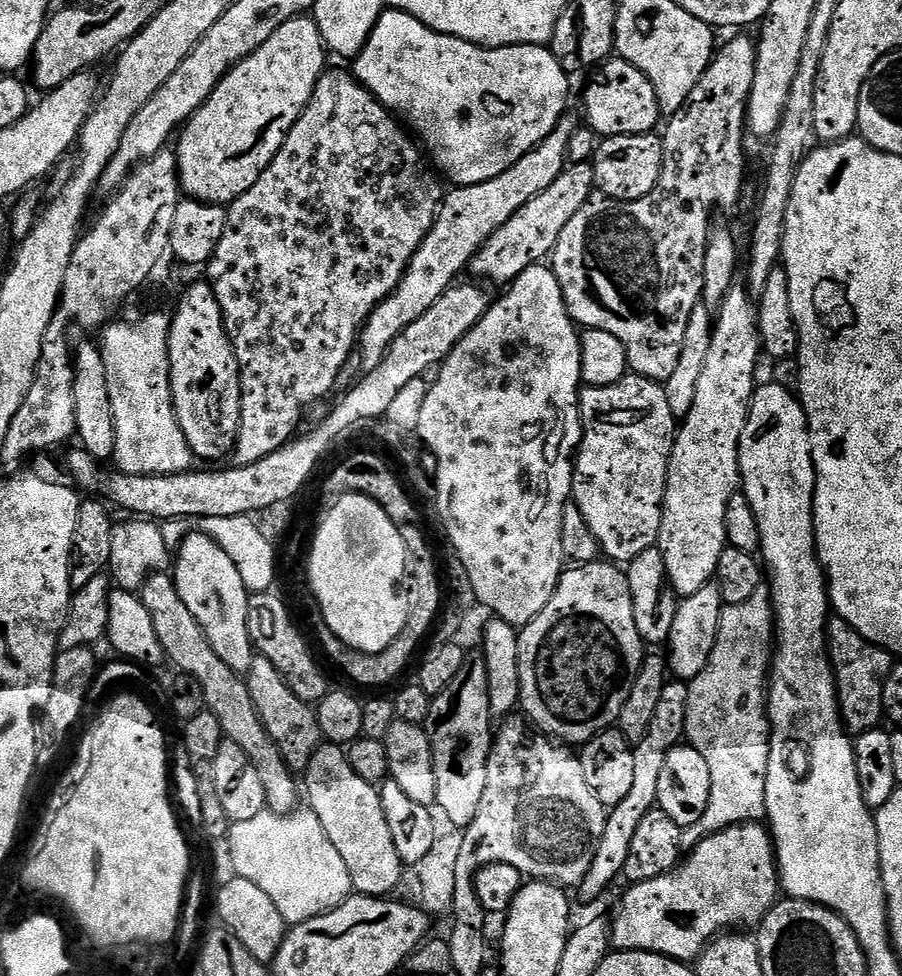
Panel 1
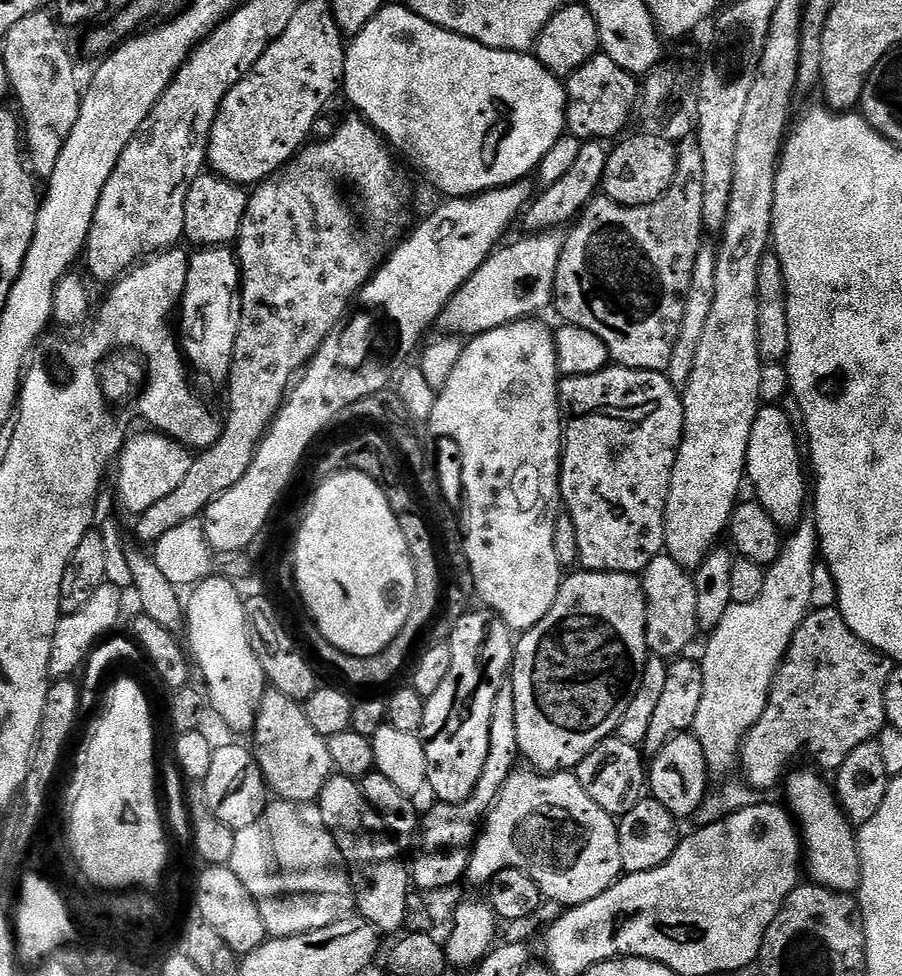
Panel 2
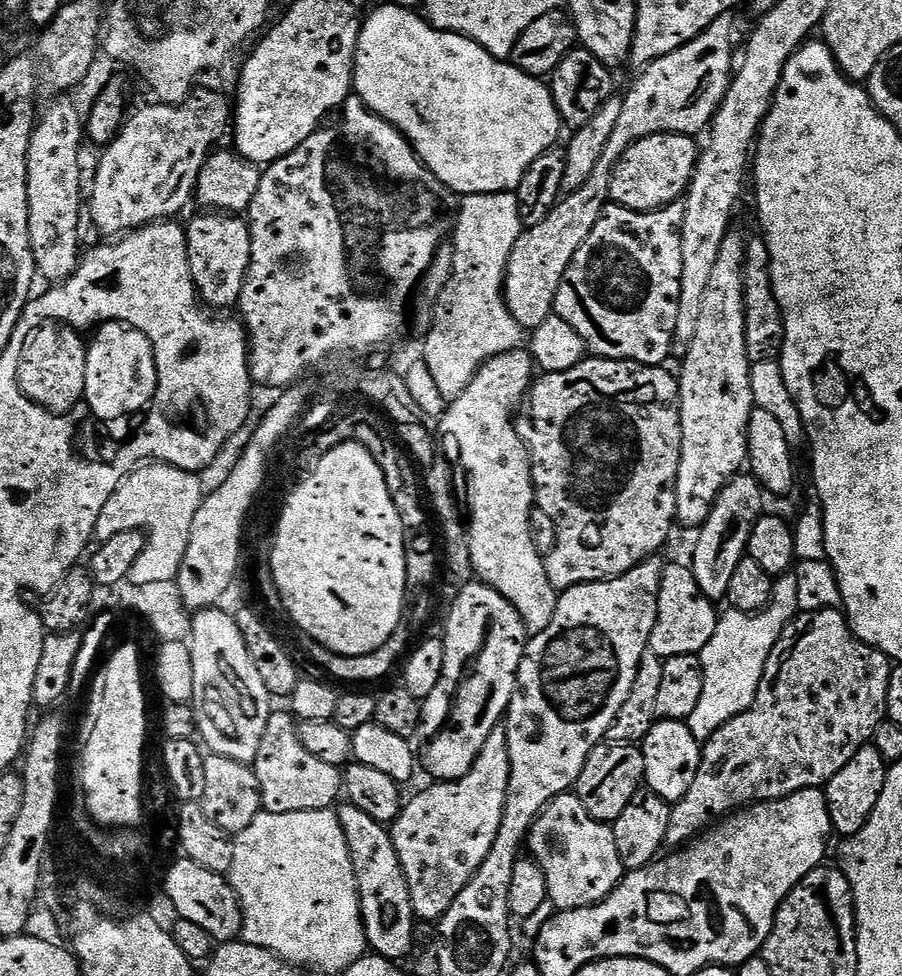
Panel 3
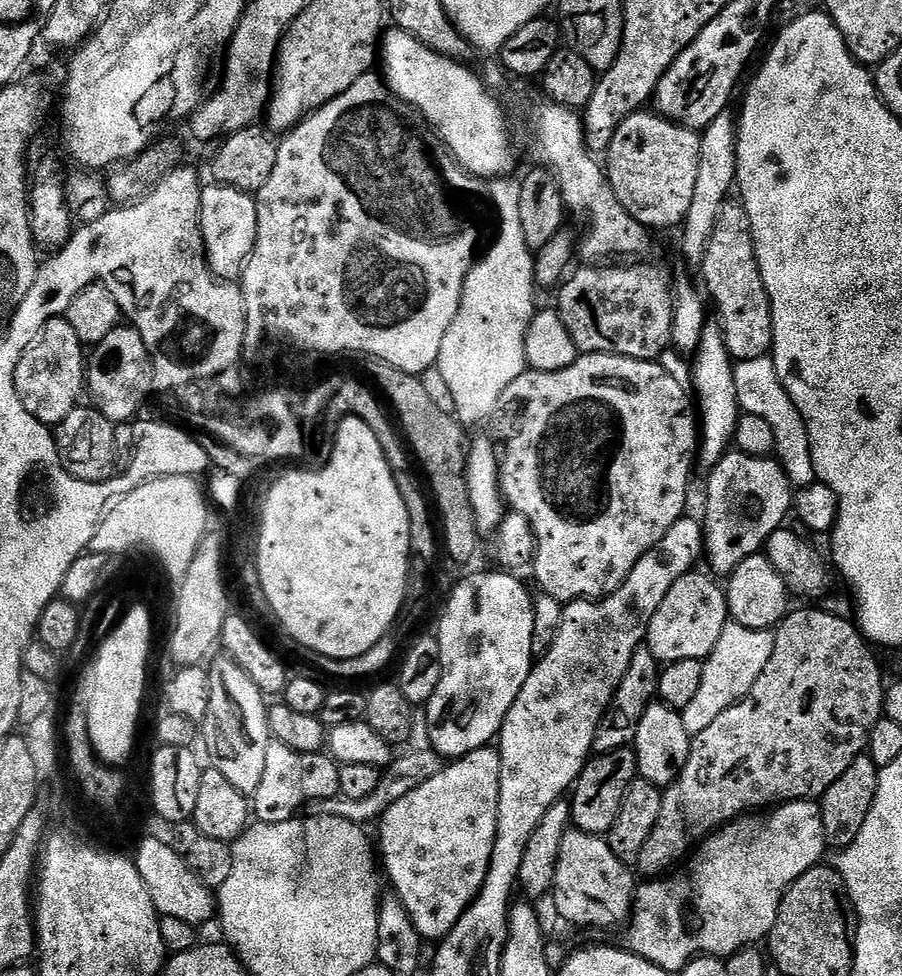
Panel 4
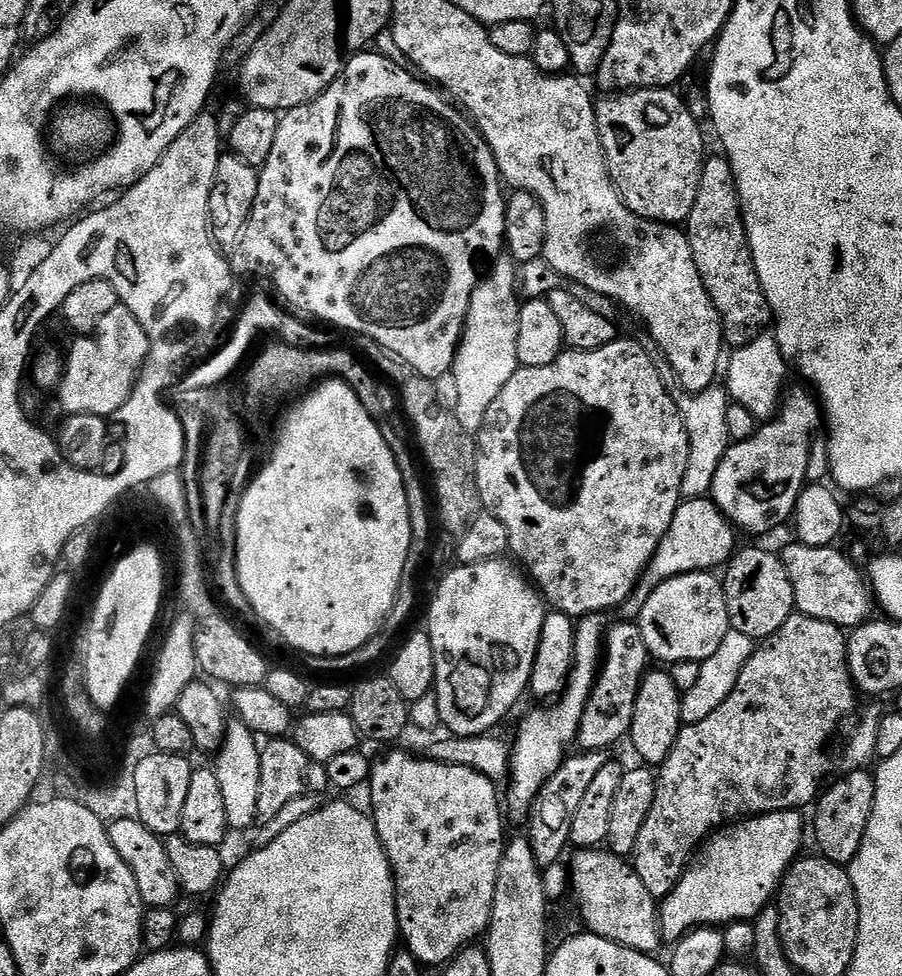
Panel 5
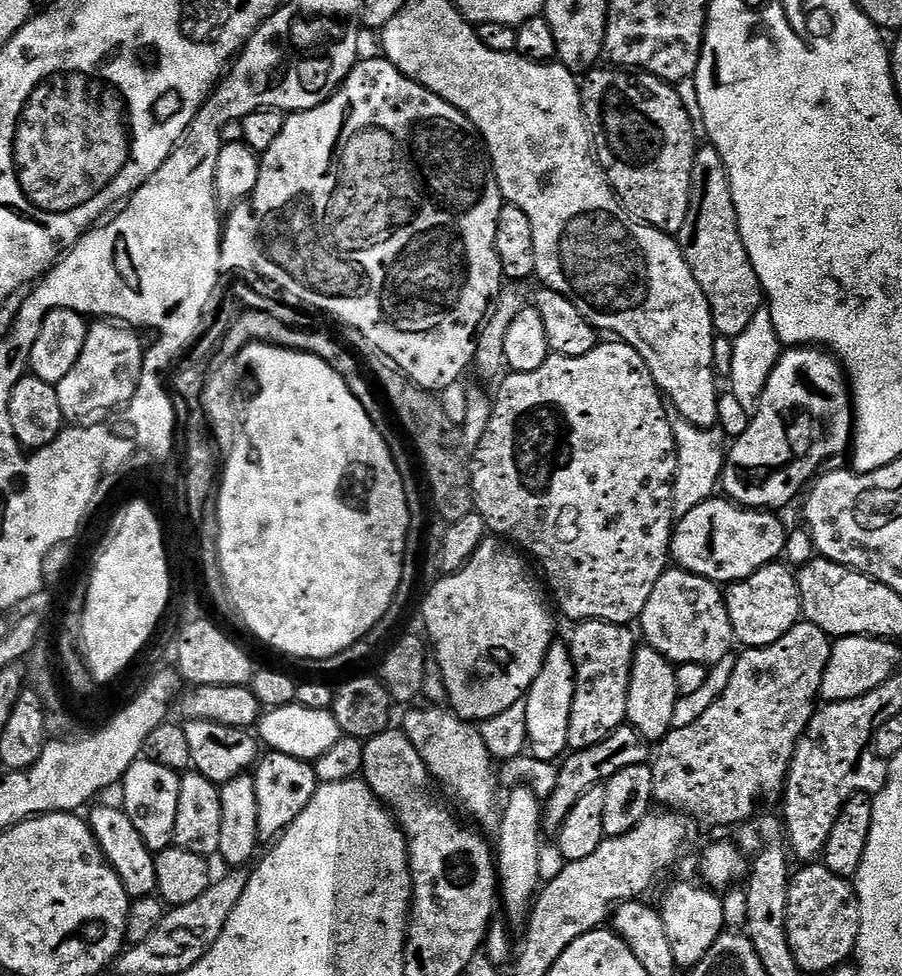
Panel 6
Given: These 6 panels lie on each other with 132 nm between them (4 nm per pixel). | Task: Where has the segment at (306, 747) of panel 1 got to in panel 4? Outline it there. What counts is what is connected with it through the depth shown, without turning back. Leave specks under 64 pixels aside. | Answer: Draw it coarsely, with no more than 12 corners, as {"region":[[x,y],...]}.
{"region":[[273,740],[250,800],[261,824],[339,796],[331,755]]}

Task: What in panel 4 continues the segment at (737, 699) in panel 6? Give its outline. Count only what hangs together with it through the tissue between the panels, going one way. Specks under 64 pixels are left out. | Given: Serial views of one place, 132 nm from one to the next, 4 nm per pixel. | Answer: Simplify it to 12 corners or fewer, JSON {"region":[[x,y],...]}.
{"region":[[789,611],[692,736],[644,878],[753,810],[816,800],[886,679],[851,619]]}

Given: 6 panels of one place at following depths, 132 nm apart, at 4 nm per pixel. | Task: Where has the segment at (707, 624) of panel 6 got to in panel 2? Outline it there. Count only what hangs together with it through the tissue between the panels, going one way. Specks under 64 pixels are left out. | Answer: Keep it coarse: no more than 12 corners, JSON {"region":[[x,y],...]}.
{"region":[[666,554],[642,573],[646,642],[676,658],[698,633],[689,569]]}

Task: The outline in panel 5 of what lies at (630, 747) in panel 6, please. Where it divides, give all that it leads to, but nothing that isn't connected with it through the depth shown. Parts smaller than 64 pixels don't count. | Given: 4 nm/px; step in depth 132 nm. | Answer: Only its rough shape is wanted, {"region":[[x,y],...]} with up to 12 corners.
{"region":[[577,751],[554,770],[527,817],[541,869],[565,859],[582,794],[607,751]]}

